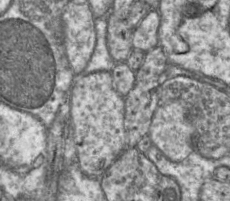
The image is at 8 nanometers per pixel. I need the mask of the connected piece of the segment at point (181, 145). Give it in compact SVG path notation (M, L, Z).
M174 99L155 110L148 136L169 160L180 162L194 150L194 127L185 102Z

